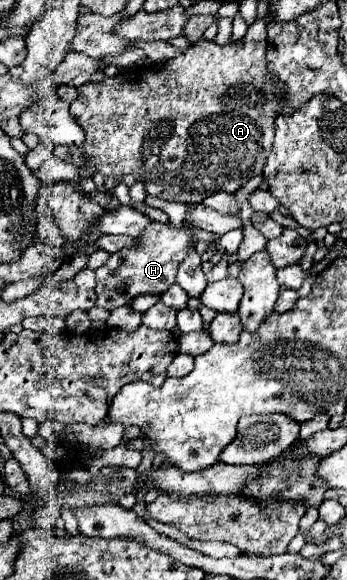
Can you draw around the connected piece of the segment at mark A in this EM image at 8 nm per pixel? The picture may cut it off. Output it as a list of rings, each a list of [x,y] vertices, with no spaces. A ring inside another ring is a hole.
[[[255,20],[239,46],[220,46],[213,40],[199,40],[197,44],[189,46],[189,50],[185,50],[185,54],[181,54],[179,58],[173,58],[173,60],[167,60],[161,64],[153,64],[147,68],[139,68],[139,70],[129,70],[129,74],[117,74],[113,78],[105,78],[99,84],[87,82],[77,88],[79,98],[75,102],[71,102],[71,114],[83,126],[85,142],[79,148],[57,146],[55,154],[65,162],[73,162],[75,166],[81,166],[83,156],[87,156],[89,158],[87,170],[79,170],[79,174],[85,178],[91,178],[97,170],[103,172],[105,178],[119,178],[119,176],[131,174],[131,176],[135,176],[135,180],[145,184],[147,194],[159,196],[169,202],[201,202],[203,198],[207,198],[215,192],[231,192],[233,194],[249,178],[259,176],[263,172],[263,164],[267,162],[267,156],[271,154],[271,144],[273,144],[273,136],[275,136],[275,118],[279,116],[279,106],[287,102],[285,84],[277,80],[277,86],[275,86],[275,76],[271,76],[271,70],[267,68],[267,64],[269,64],[269,60],[267,60],[267,30],[265,30],[263,20]]]

